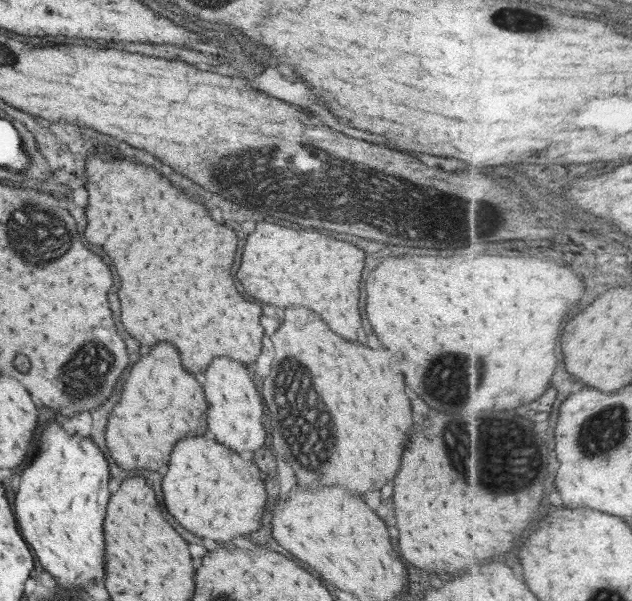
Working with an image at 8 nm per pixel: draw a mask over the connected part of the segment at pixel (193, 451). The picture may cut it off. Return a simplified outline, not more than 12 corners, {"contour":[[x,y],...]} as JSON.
{"contour":[[203,436],[177,442],[165,508],[229,542],[261,528],[253,462]]}

